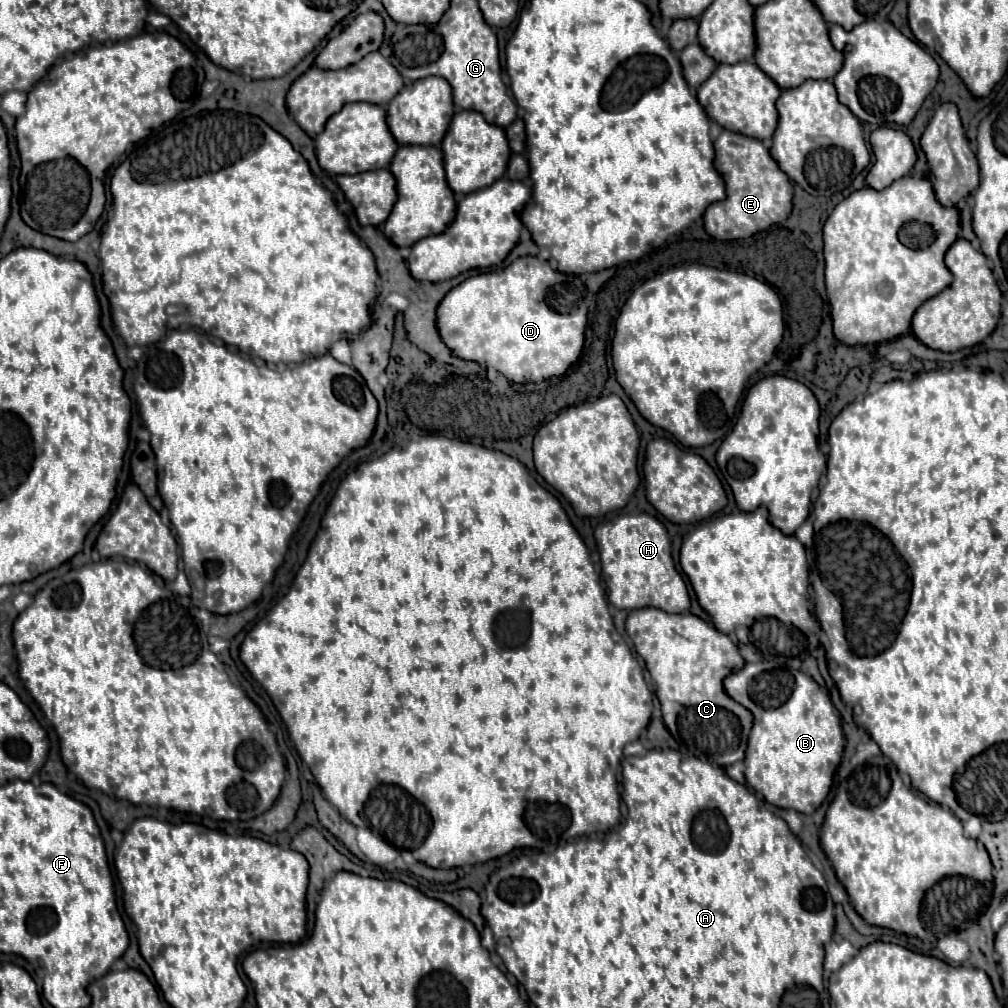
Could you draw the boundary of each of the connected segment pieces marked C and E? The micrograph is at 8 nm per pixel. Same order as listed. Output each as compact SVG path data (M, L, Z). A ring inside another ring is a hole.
M659 608L631 610L625 632L655 684L667 730L677 742L685 744L687 754L721 768L743 760L753 716L733 702L721 686L727 674L745 664L731 638L689 612L667 614Z
M723 130L715 140L713 164L725 182L727 198L723 202L711 204L703 214L705 232L709 236L717 240L743 240L761 230L767 230L771 224L787 220L791 214L793 188L787 174L779 170L761 140Z

